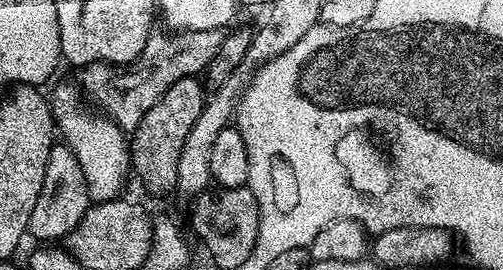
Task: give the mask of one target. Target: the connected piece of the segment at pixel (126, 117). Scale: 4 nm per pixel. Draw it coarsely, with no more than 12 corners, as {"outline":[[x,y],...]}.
{"outline":[[222,31],[151,34],[137,61],[81,68],[81,90],[133,133],[184,77],[201,76]]}

